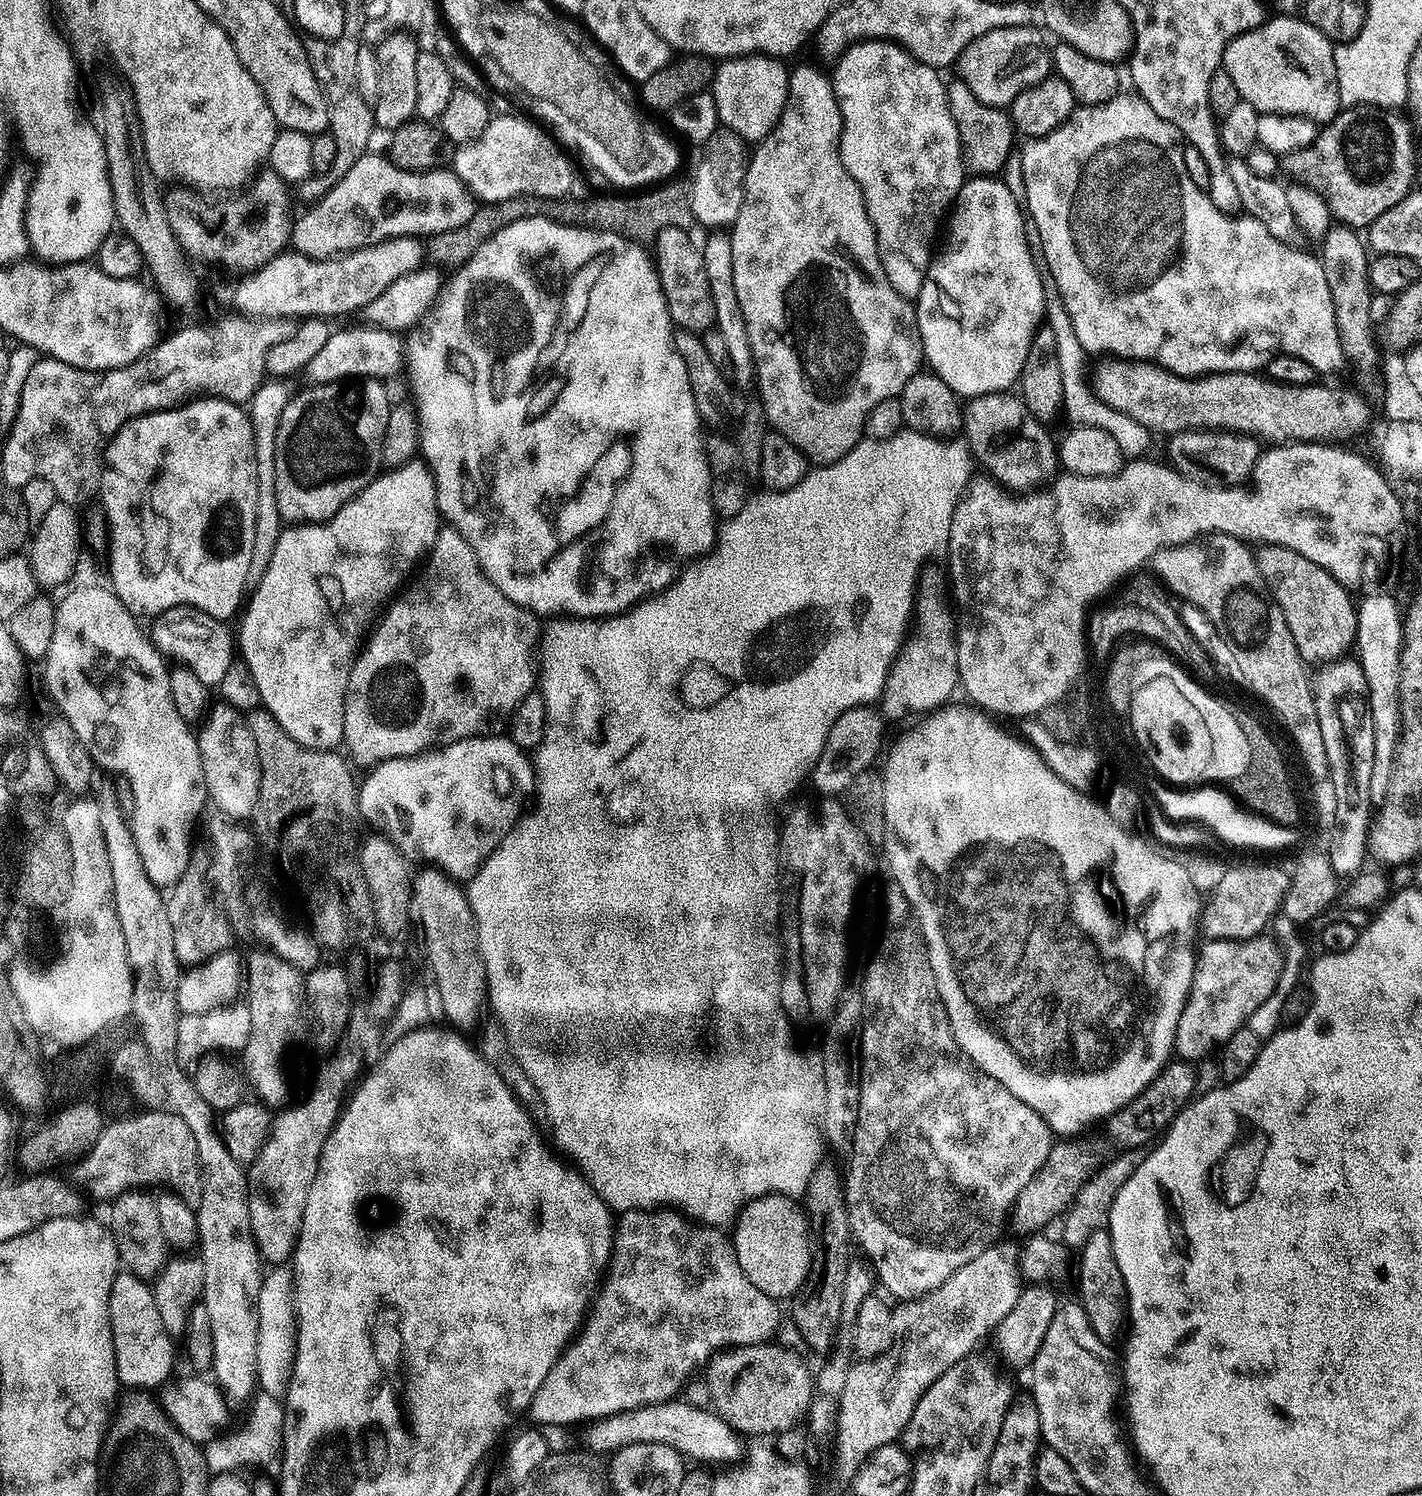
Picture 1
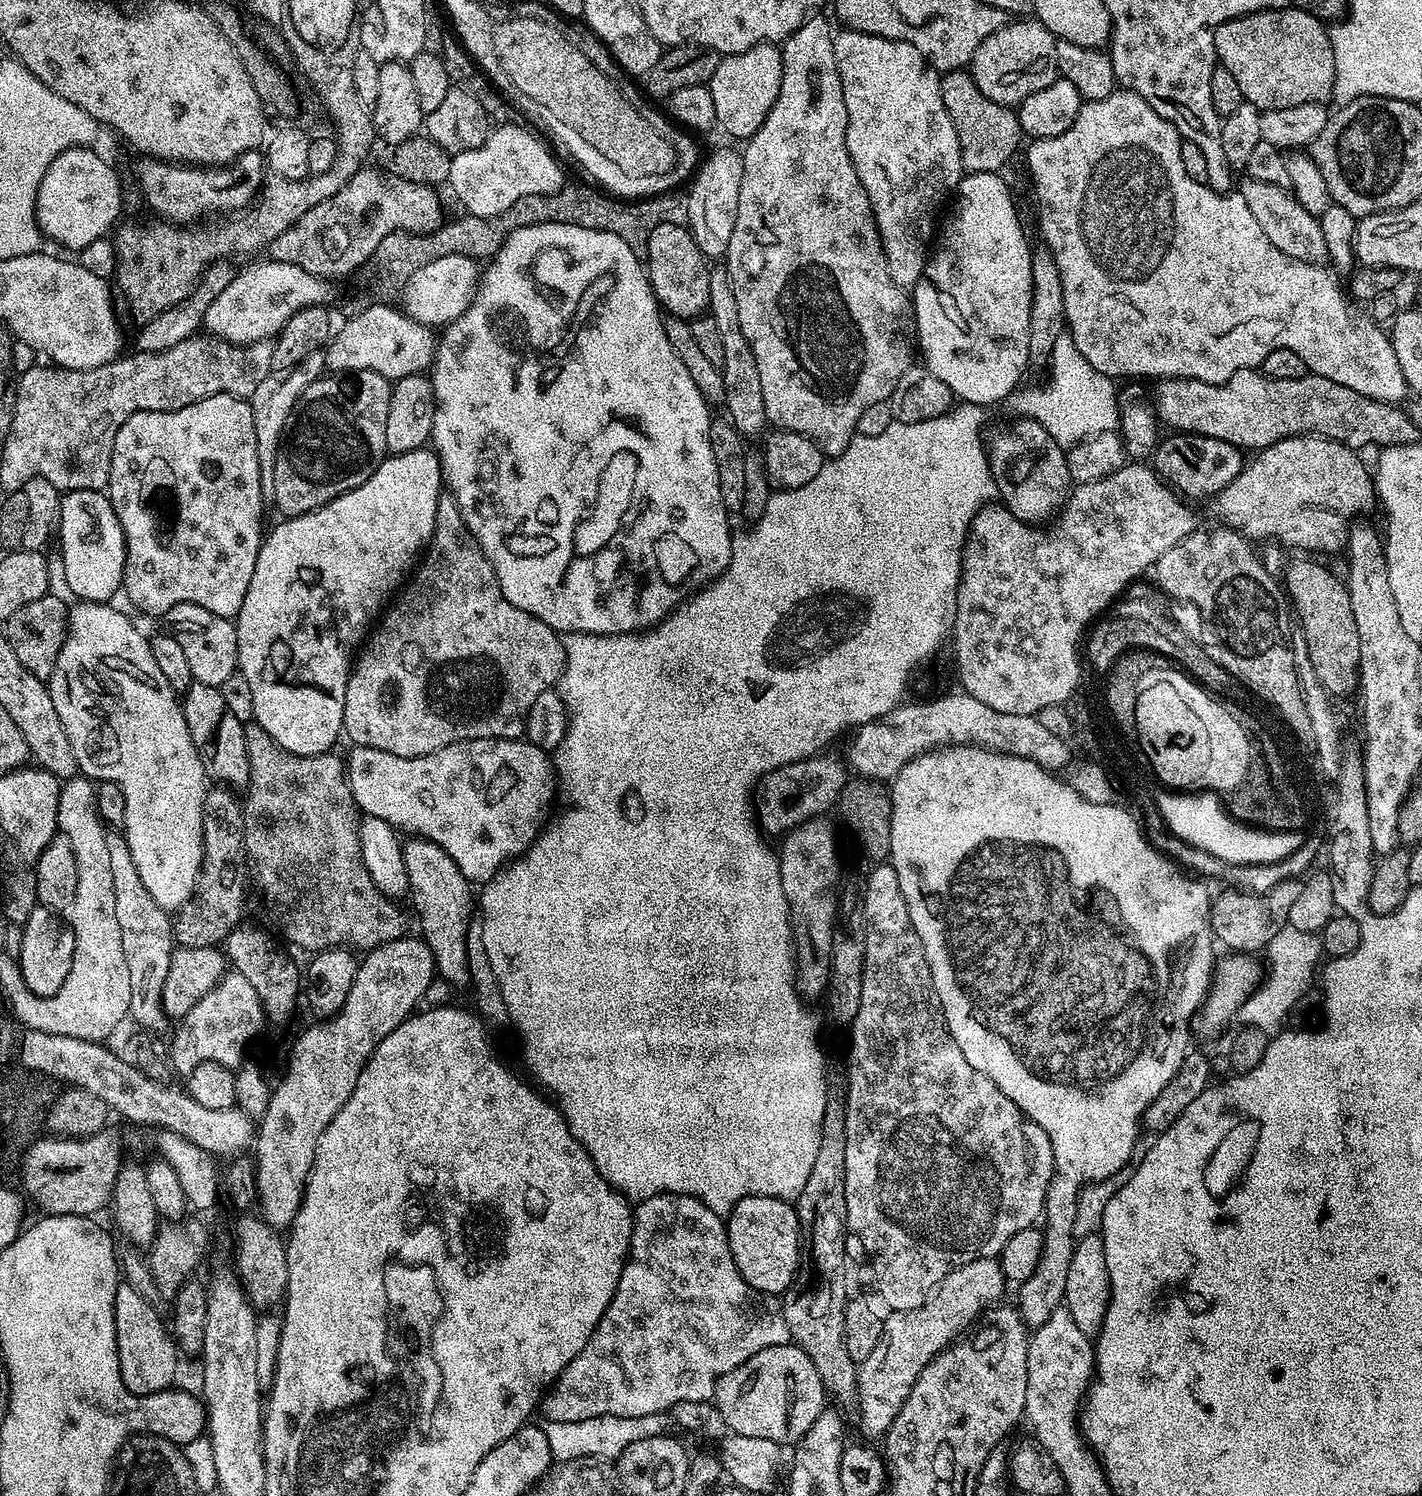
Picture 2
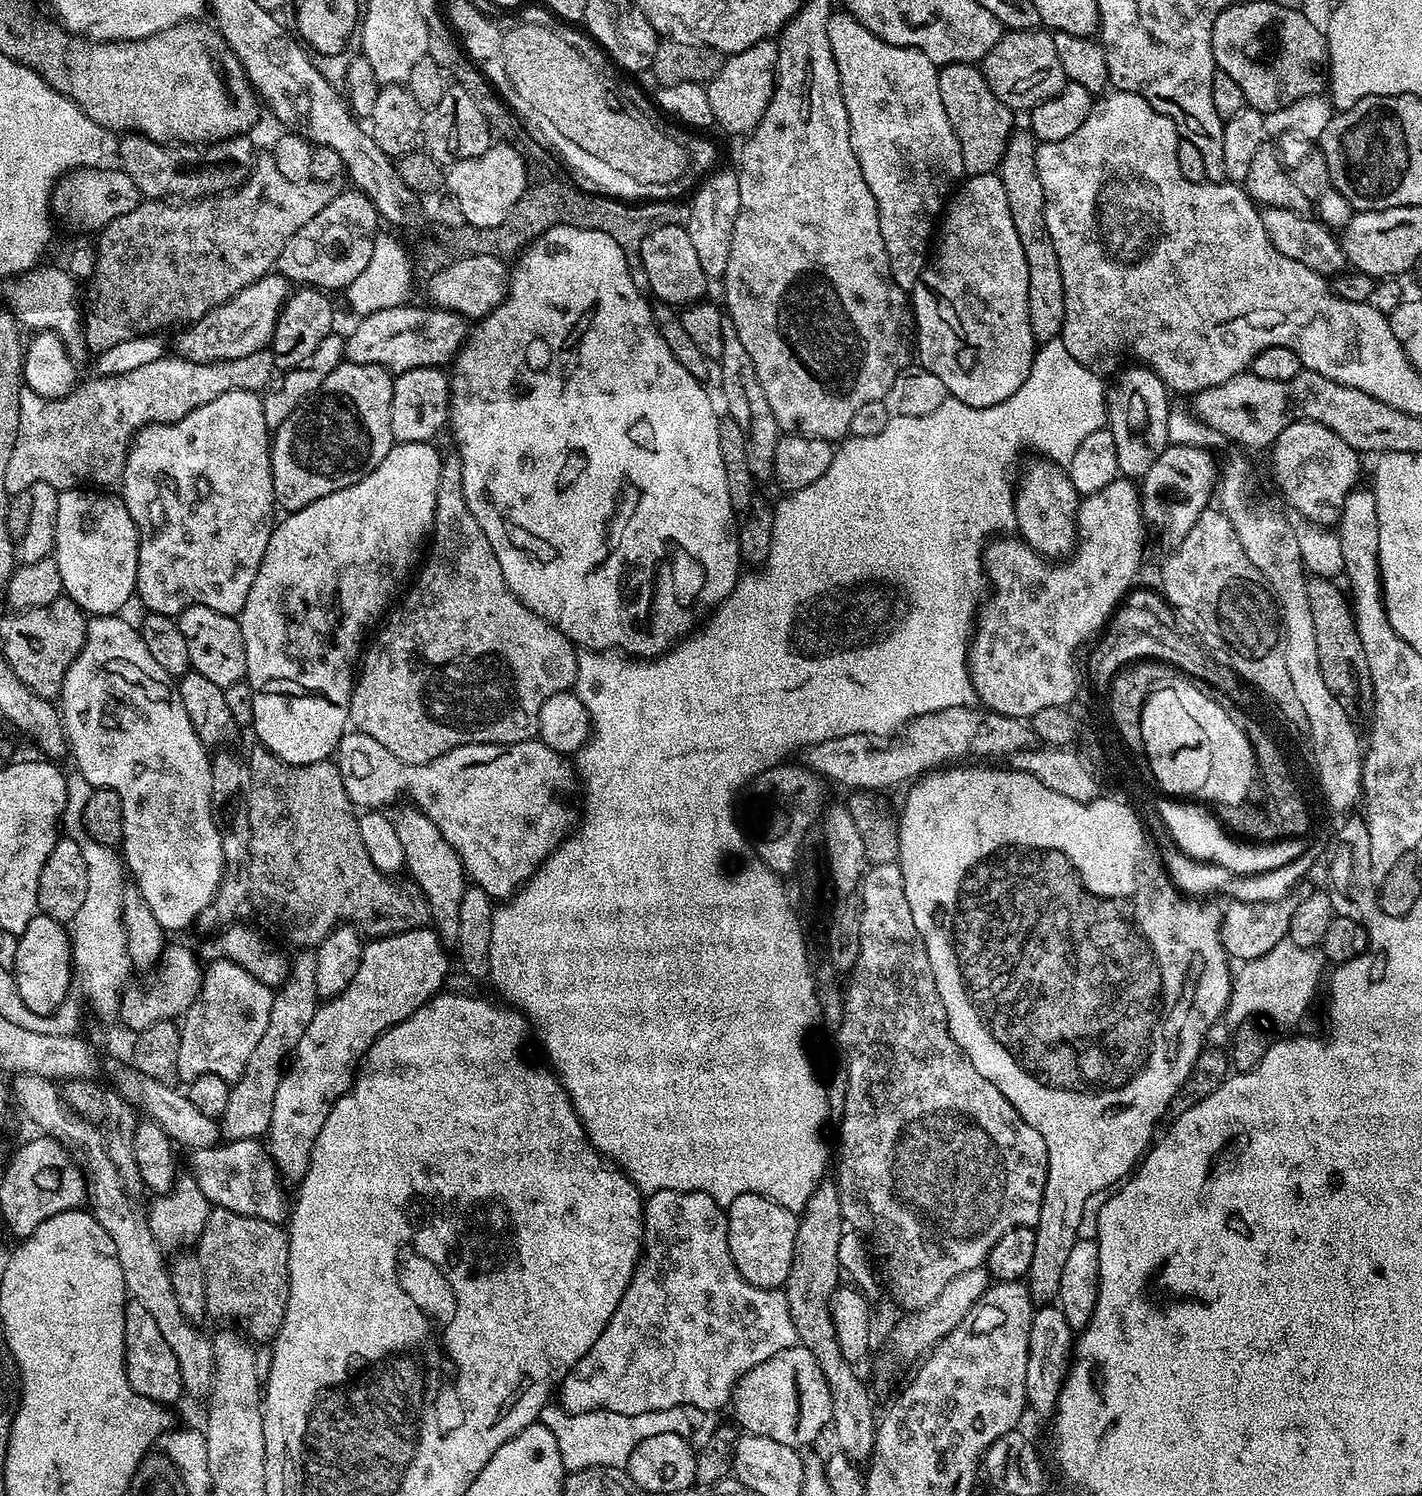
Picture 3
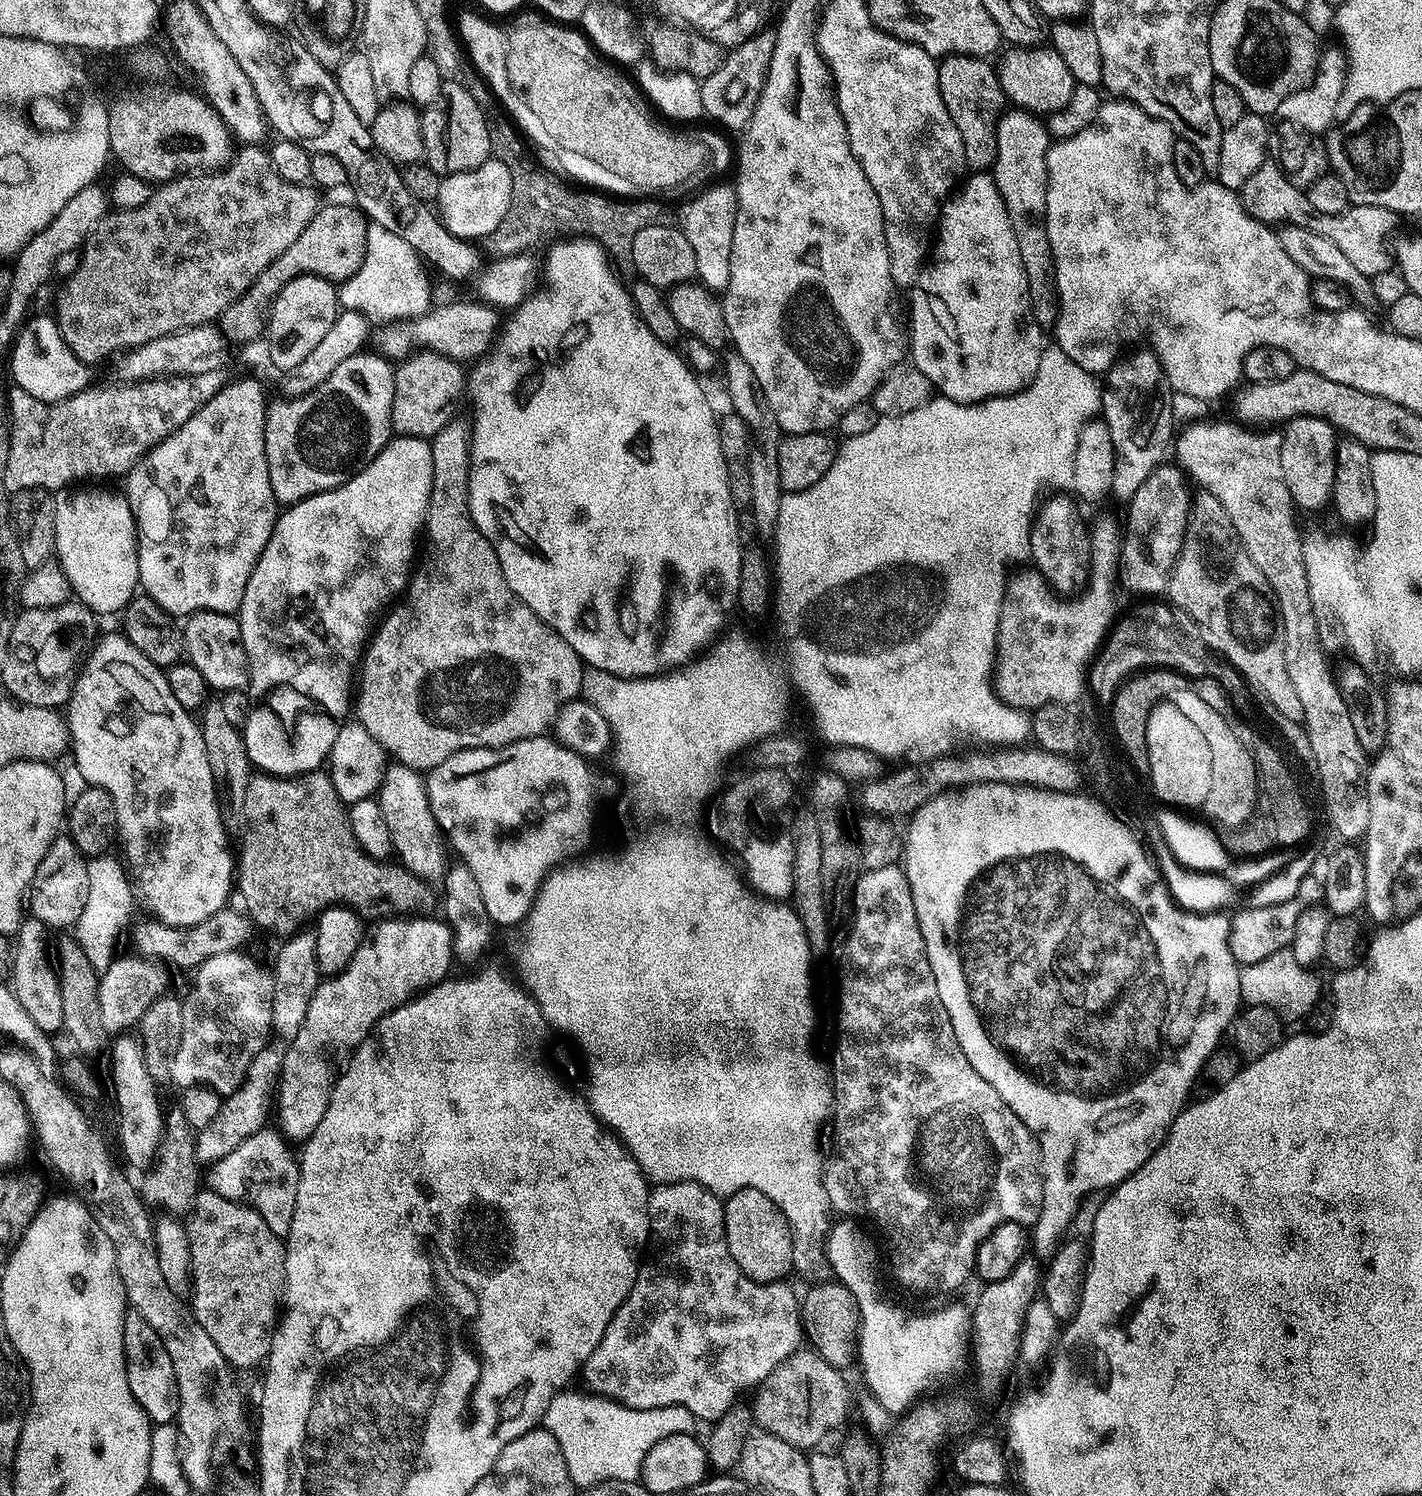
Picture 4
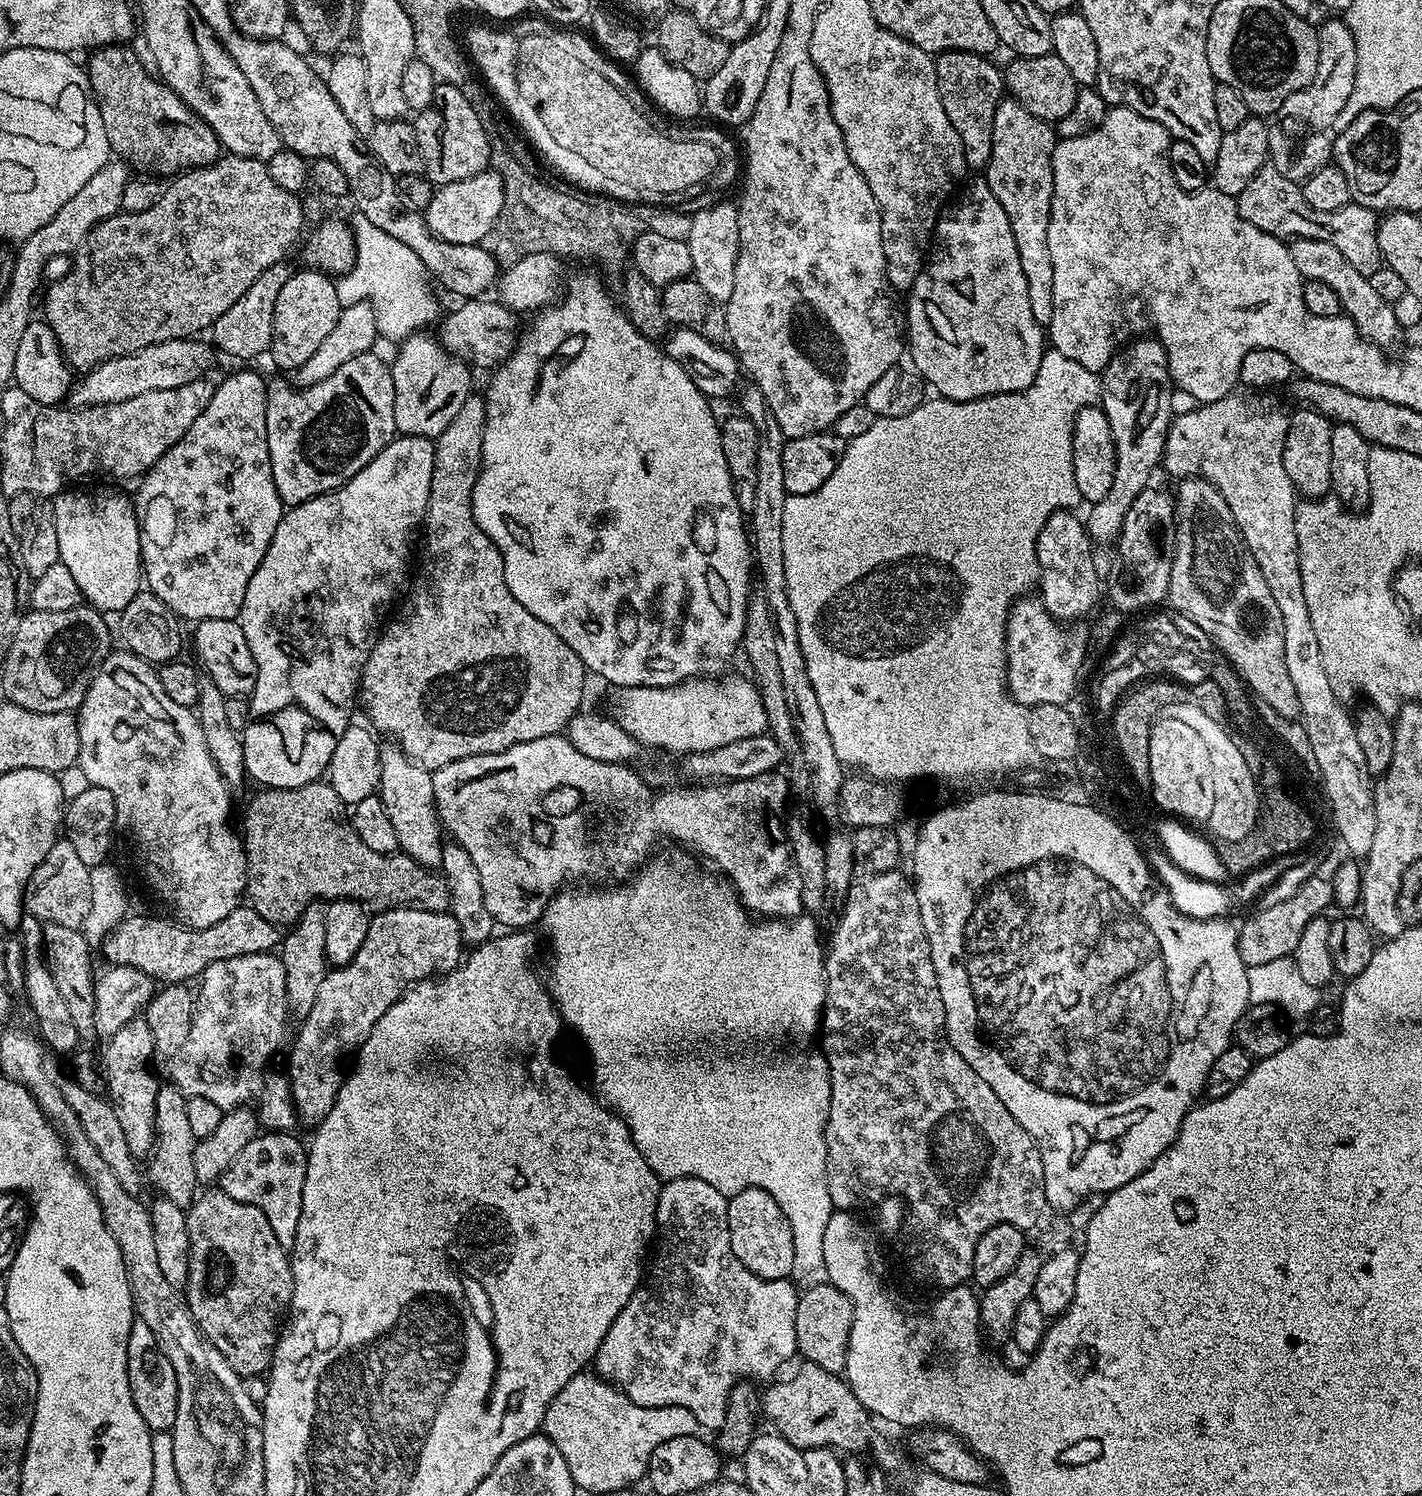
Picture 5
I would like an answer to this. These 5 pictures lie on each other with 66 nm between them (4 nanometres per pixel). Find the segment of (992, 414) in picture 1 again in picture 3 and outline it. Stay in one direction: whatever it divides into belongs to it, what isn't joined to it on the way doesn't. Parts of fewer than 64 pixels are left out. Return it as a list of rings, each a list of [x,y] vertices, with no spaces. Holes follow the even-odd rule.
[[[1032,458],[1024,468],[1020,480],[1015,481],[1014,510],[1015,531],[1019,539],[1029,544],[1037,554],[1053,562],[1072,555],[1076,546],[1076,511],[1080,508],[1074,482],[1070,482],[1067,471],[1047,458]]]

